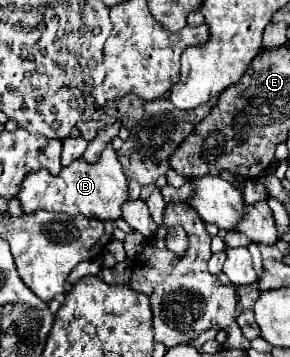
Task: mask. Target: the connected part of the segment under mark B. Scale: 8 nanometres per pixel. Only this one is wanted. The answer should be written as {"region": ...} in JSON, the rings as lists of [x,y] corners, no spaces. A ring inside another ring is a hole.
{"region":[[[106,145],[98,163],[86,163],[84,159],[78,159],[78,161],[70,163],[68,167],[62,167],[62,171],[56,177],[52,177],[46,169],[30,171],[26,175],[26,179],[22,181],[18,199],[20,199],[22,211],[26,211],[26,213],[44,209],[44,211],[60,211],[60,213],[68,213],[68,215],[80,213],[90,219],[114,221],[122,215],[120,207],[126,201],[126,189],[128,189],[128,181],[126,181],[124,169],[122,169],[112,145]]]}

